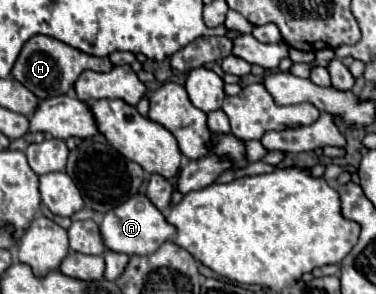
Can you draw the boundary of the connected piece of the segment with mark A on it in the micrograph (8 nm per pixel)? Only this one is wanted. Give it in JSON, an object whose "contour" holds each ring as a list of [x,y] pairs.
{"contour":[[[135,194],[121,206],[109,210],[101,222],[101,236],[109,250],[123,254],[153,254],[163,242],[175,236],[175,226],[165,220],[165,216],[155,208],[155,204],[145,194]]]}

